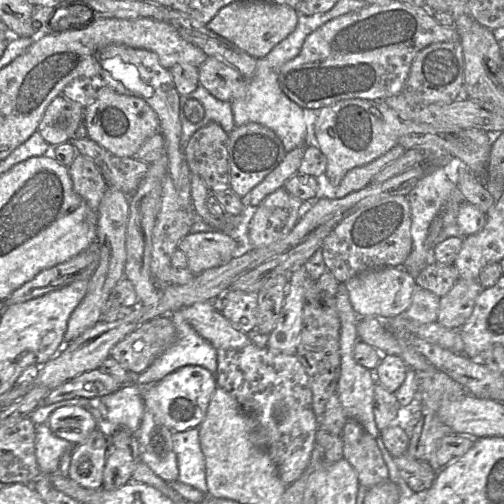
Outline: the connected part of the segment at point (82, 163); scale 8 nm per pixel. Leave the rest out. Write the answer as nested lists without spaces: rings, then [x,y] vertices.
[[[77,154],[69,165],[69,173],[75,192],[92,210],[97,211],[108,187],[98,167],[90,158]]]

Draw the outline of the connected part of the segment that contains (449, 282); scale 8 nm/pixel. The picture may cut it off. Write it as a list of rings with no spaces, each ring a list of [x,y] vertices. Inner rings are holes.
[[[431,262],[416,276],[417,289],[428,290],[440,298],[445,296],[459,279],[456,267],[451,264]]]

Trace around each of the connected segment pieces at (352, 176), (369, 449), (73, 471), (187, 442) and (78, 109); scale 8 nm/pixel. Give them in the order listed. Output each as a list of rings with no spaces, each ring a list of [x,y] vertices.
[[[394,146],[372,162],[351,169],[336,188],[329,190],[329,193],[335,198],[343,198],[354,191],[366,187],[386,165],[401,157],[406,150],[403,146]]]
[[[348,420],[342,431],[343,458],[354,468],[359,485],[369,489],[389,480],[389,472],[382,458],[377,439],[371,437],[357,422]]]
[[[95,429],[74,448],[67,477],[84,488],[100,488],[108,453],[109,438]]]
[[[199,429],[173,431],[172,442],[178,465],[177,481],[208,495],[205,458],[200,447]]]
[[[61,94],[47,107],[38,131],[52,148],[71,142],[84,127],[84,114],[84,107]]]

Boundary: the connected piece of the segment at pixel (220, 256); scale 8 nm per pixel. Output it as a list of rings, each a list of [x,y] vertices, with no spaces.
[[[221,231],[188,233],[177,249],[187,257],[187,269],[198,275],[208,269],[229,263],[238,255],[240,243]]]

